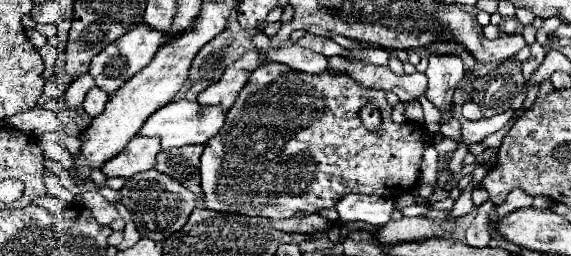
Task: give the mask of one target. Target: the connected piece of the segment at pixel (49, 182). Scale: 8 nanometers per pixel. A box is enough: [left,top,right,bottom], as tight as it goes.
[44,169,74,204]

